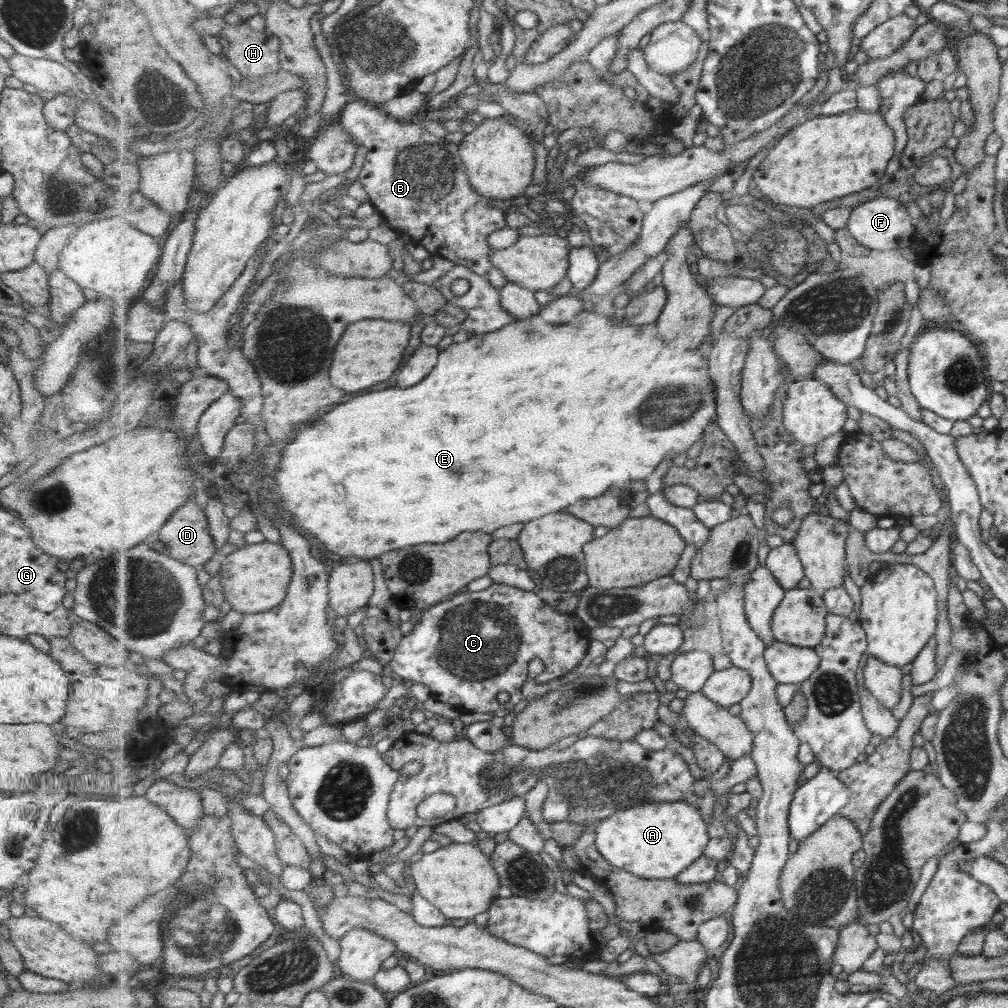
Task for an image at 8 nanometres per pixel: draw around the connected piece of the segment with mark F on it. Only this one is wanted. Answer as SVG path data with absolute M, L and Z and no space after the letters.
M887 196L877 197L852 209L847 228L863 246L871 250L907 248L914 236L914 224L905 202Z

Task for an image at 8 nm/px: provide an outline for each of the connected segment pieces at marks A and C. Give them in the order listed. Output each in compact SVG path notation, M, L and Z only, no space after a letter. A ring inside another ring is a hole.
M651 802L611 814L597 826L596 845L603 858L647 879L675 879L698 861L712 840L696 806L685 802Z
M494 582L485 590L464 590L424 610L414 621L413 630L402 638L389 665L402 679L428 686L433 698L447 702L459 713L494 713L498 709L512 709L523 700L521 688L529 678L529 662L533 658L539 658L544 665L543 674L537 678L538 684L559 678L575 668L589 652L589 630L579 616L559 612L537 593ZM499 692L507 692L510 699L504 704L499 703Z

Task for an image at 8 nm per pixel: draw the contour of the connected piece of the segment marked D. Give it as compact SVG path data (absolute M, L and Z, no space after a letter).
M194 496L174 516L170 517L170 521L160 529L157 537L165 544L171 557L178 559L179 562L199 568L208 560L215 559L218 552L215 539L210 533L210 522L206 512L193 502L193 498Z

